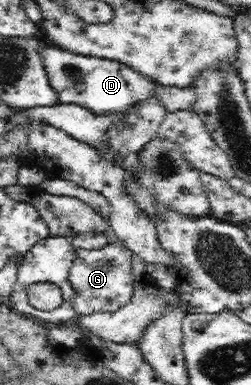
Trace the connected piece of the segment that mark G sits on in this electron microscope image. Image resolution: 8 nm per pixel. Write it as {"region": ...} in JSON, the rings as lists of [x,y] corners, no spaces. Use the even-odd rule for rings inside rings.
{"region":[[[120,241],[109,242],[98,249],[77,249],[69,280],[73,289],[72,305],[79,317],[99,313],[114,313],[129,304],[134,283],[134,261],[132,250]]]}

